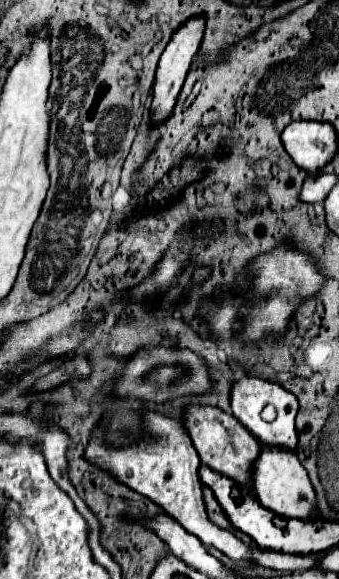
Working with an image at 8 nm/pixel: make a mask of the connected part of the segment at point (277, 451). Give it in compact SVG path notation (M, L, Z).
M262 447L256 471L254 471L254 487L256 487L256 499L262 503L262 507L274 511L276 515L288 517L288 519L306 519L314 517L320 519L318 499L314 493L314 487L308 479L306 469L298 461L296 453L286 451L284 447Z

